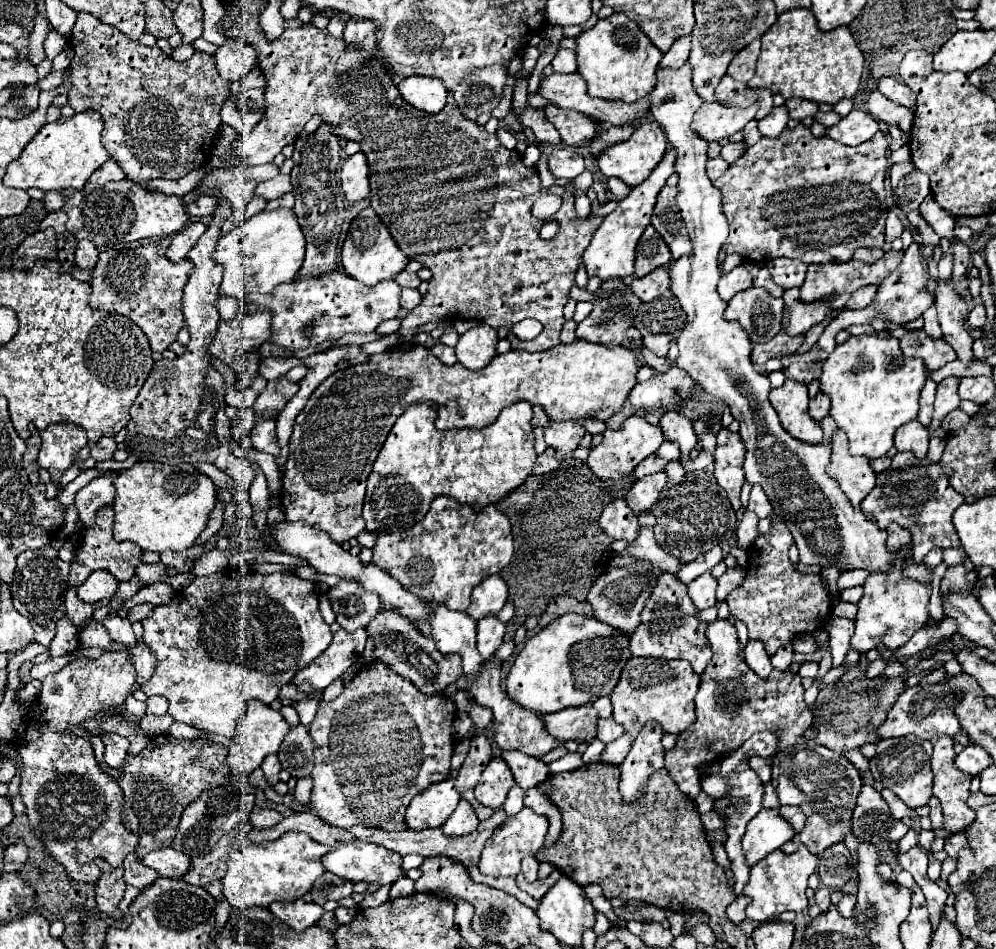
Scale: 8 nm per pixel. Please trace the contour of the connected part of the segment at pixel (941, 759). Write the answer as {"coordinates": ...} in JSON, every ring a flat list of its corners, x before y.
{"coordinates":[[937,735,931,739,934,746,932,754,932,772,934,772,934,796,942,804,942,814,944,814,944,824,942,828,948,832,964,832,972,820,974,820,974,810,966,806,966,798,970,796,970,782,972,778,966,772,960,772,954,764,956,752,954,752,954,740,952,736]]}

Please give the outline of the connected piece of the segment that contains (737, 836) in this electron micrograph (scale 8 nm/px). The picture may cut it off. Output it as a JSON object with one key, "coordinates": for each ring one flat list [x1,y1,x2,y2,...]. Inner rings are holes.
{"coordinates":[[758,732,752,735,752,738,748,742,744,742,740,746,740,750,736,750,732,756,720,760,720,762,712,762,712,764,706,764,702,770,700,770,700,780,702,780,702,790,706,794,710,794,712,798,722,798,722,796,730,796,732,800,732,806,728,806,722,814,724,814,724,824,726,824,726,832,728,832,728,840,724,842,726,846,726,852,728,852,728,858,732,860,732,874,734,874,734,892,740,896,748,878,750,878,750,864,746,862,744,858,744,852,742,852,742,846,740,846,740,840,744,836,744,830,746,830,746,824,762,810,762,792,764,792,764,786,758,778,758,774,748,766,748,758,750,756,760,756,762,758,770,758,773,752,766,752,766,750,776,750,778,746,778,736,770,734,770,732]]}

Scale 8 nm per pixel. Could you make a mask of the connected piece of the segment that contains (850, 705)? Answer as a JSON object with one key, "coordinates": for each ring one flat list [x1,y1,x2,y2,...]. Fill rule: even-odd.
{"coordinates":[[862,678,854,680,850,684,836,682,824,690,820,690,820,698,816,704,816,712,824,712,816,716,816,738,814,742,832,748,836,752,840,750,854,750,872,740,872,728,876,724,882,724,884,712,888,712,888,706,892,706,900,692,904,692,904,678]]}

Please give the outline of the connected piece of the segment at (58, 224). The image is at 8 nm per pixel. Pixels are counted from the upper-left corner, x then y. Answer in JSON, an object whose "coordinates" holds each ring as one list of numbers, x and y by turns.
{"coordinates":[[58,210,58,212,50,212,40,223,39,229,45,230,49,227,54,228,58,234,64,234,66,230,66,216,64,216,64,210]]}

